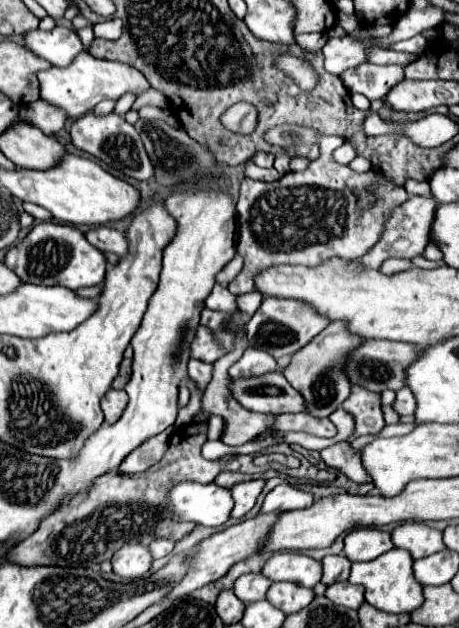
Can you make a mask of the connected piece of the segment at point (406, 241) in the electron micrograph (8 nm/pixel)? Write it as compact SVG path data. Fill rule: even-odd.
M411 195L405 203L397 205L391 211L391 215L385 221L385 229L383 229L383 235L381 235L379 243L367 255L363 255L359 261L363 265L367 265L367 267L379 269L381 263L385 259L389 259L389 257L413 259L415 255L421 255L423 249L429 243L429 227L431 227L431 217L433 217L435 207L437 207L437 201L433 197L417 197L417 195Z

